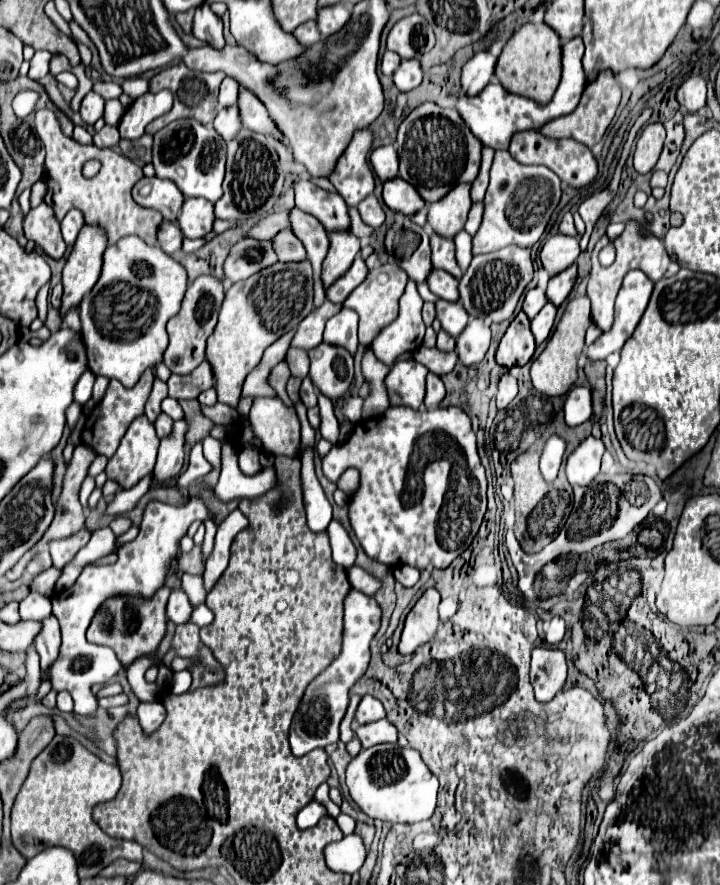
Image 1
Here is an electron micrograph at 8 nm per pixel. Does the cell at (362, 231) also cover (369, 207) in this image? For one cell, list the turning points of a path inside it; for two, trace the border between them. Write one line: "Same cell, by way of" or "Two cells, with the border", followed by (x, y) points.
Two cells, with the border (357, 207), (360, 212), (360, 216), (364, 221), (364, 224), (367, 224), (368, 226), (374, 229)

